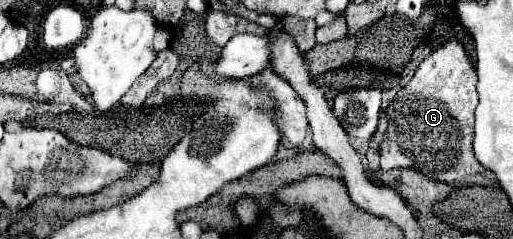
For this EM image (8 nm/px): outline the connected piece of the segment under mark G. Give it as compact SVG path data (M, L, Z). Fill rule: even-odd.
M451 39L435 53L431 53L415 71L413 79L395 95L391 105L387 107L387 133L379 145L381 155L381 171L391 169L415 169L429 179L437 179L443 183L457 183L469 175L491 177L491 173L481 167L473 155L473 113L477 107L477 91L475 91L477 75L475 67L465 55L465 49L459 41Z

